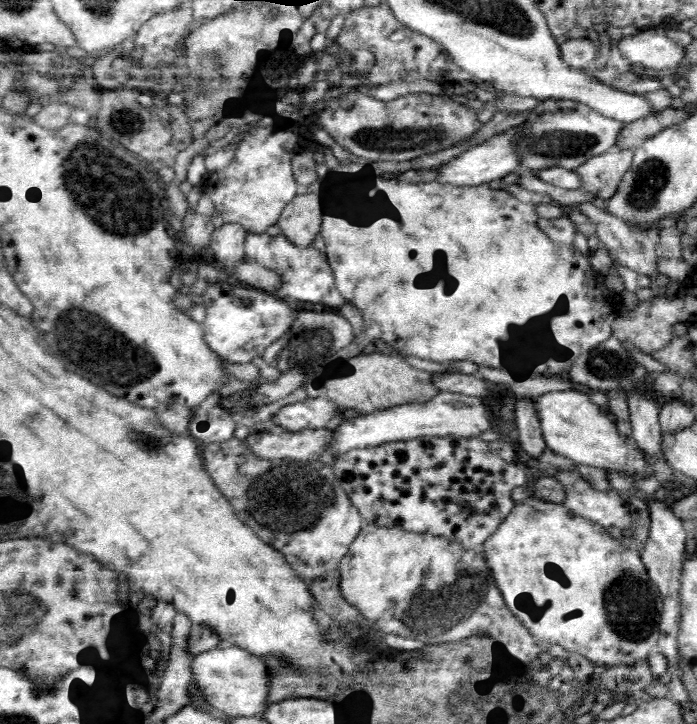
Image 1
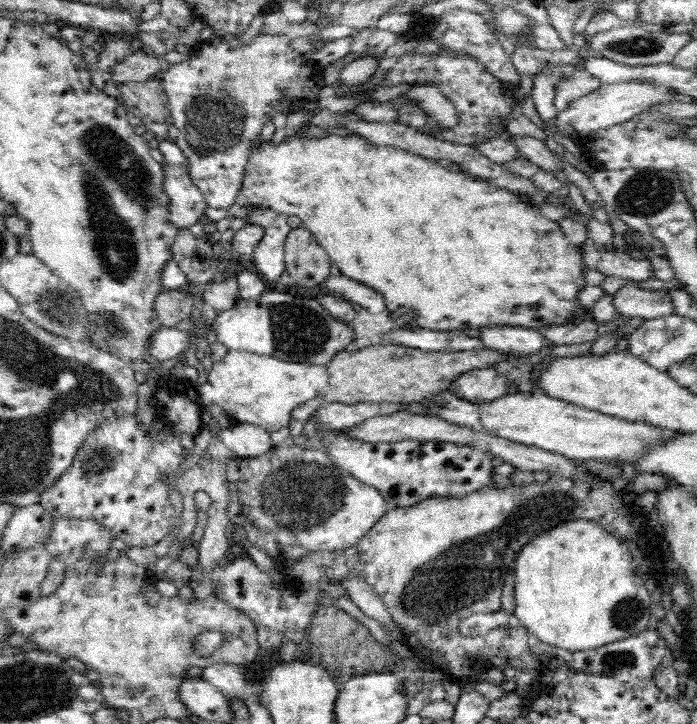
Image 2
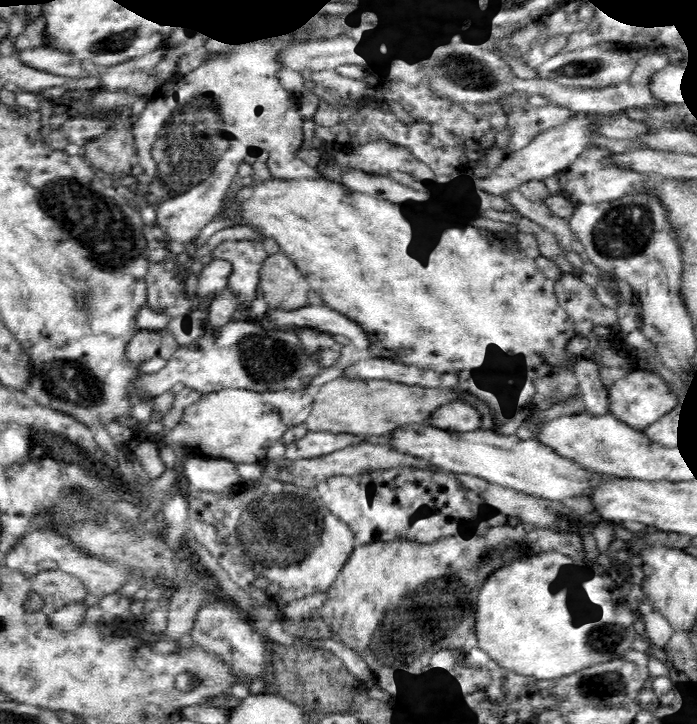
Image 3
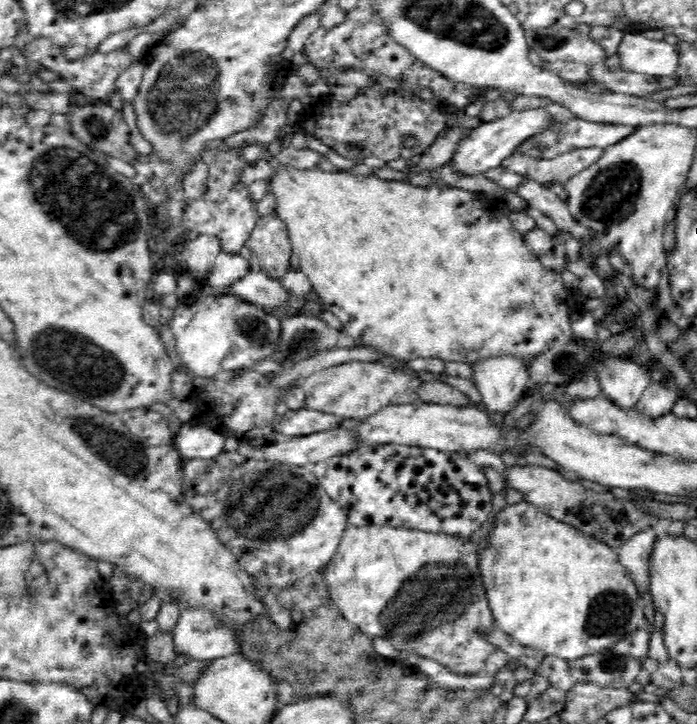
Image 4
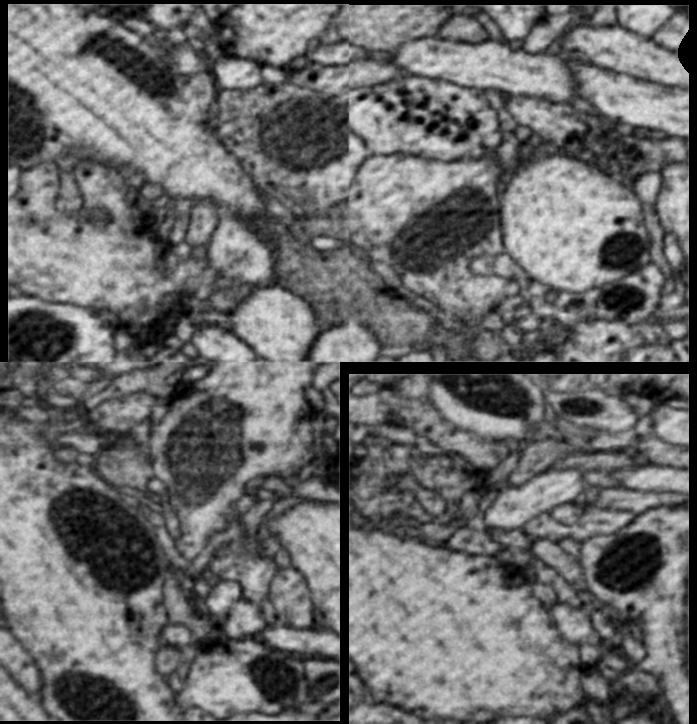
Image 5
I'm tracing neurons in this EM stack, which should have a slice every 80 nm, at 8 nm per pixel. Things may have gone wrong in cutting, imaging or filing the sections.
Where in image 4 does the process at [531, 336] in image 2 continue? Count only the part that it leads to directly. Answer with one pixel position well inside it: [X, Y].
[500, 378]

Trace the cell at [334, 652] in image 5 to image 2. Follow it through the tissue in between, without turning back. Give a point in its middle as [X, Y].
[357, 293]

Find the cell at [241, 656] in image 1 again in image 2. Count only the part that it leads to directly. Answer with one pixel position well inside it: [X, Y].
[303, 699]

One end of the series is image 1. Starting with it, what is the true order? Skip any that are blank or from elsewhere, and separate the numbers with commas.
1, 4, 5, 3, 2

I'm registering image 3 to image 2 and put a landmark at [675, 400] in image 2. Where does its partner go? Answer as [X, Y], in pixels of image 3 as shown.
[648, 450]

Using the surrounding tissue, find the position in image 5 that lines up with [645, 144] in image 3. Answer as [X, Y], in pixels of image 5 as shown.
[654, 481]

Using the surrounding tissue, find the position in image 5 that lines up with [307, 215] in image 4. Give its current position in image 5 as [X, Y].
[327, 563]

